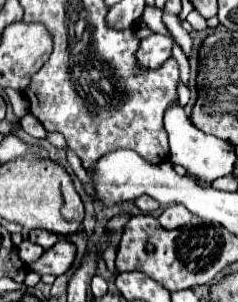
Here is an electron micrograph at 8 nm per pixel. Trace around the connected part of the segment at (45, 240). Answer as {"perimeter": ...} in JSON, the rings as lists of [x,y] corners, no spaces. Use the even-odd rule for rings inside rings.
{"perimeter":[[[32,230],[28,238],[30,238],[30,242],[42,246],[44,250],[52,248],[58,242],[58,236],[54,232],[48,232],[48,230]]]}

